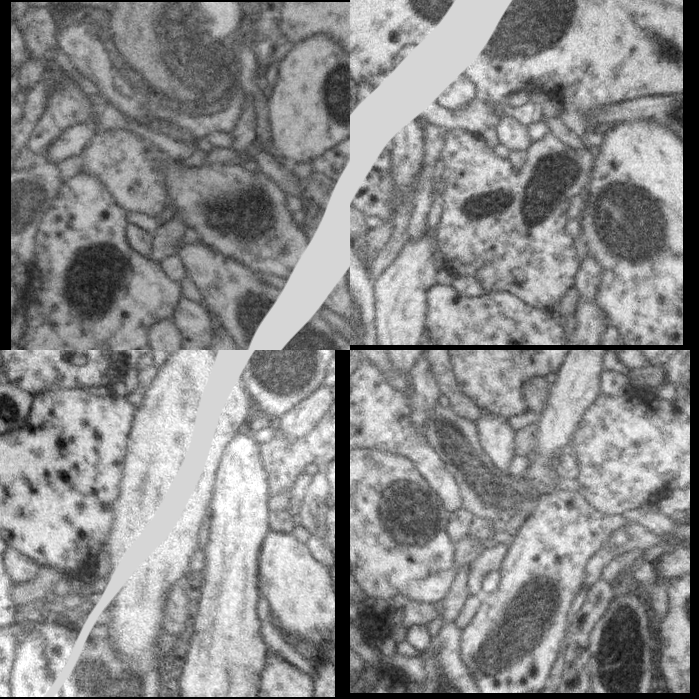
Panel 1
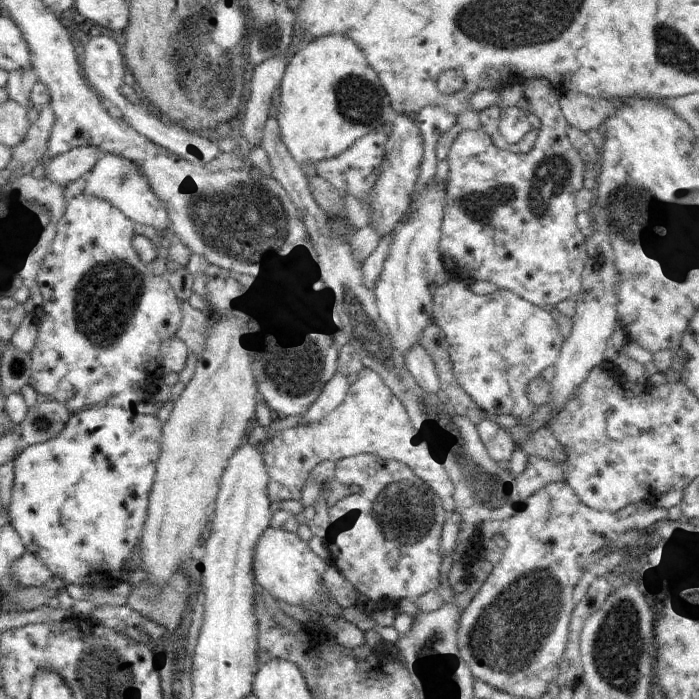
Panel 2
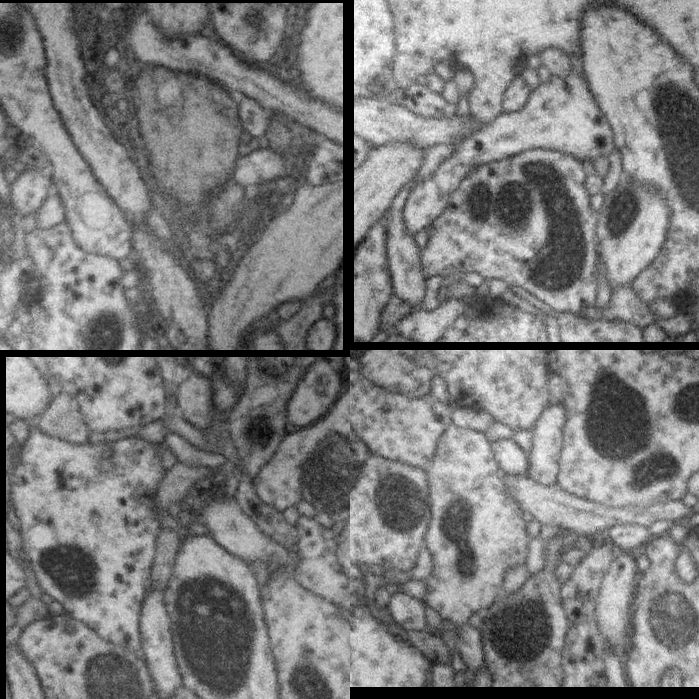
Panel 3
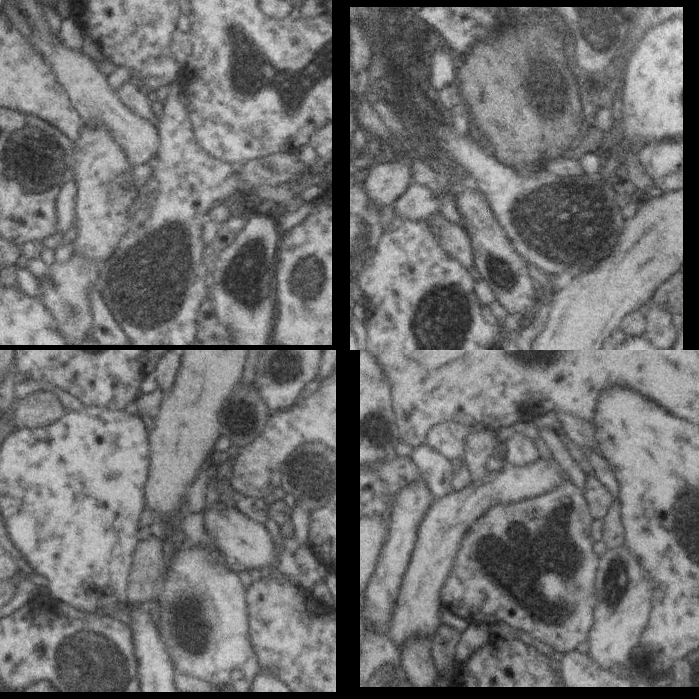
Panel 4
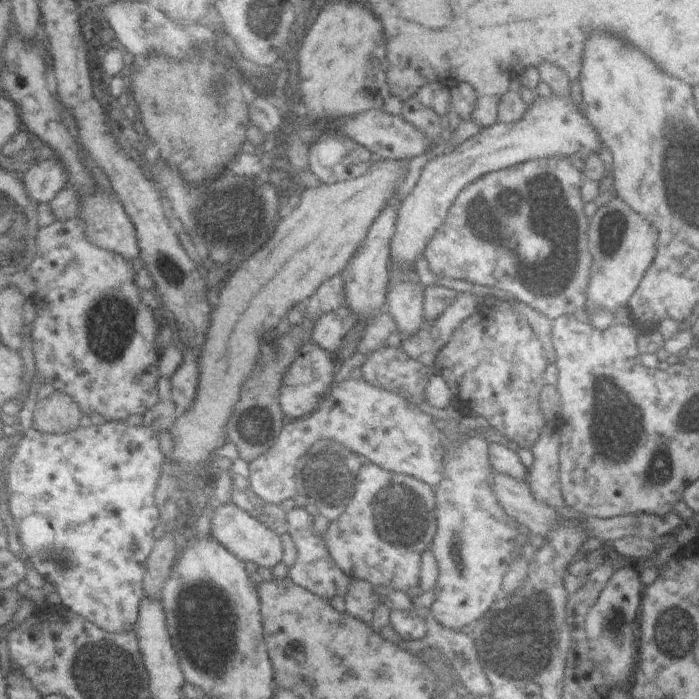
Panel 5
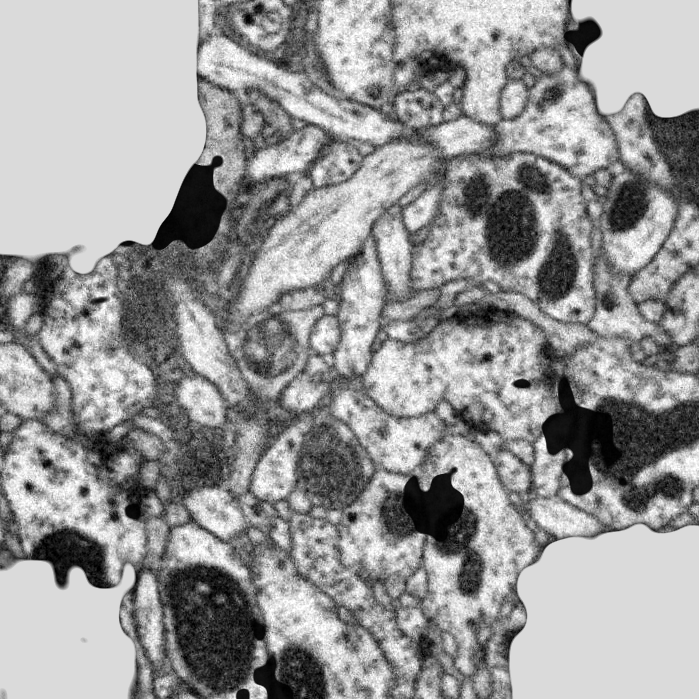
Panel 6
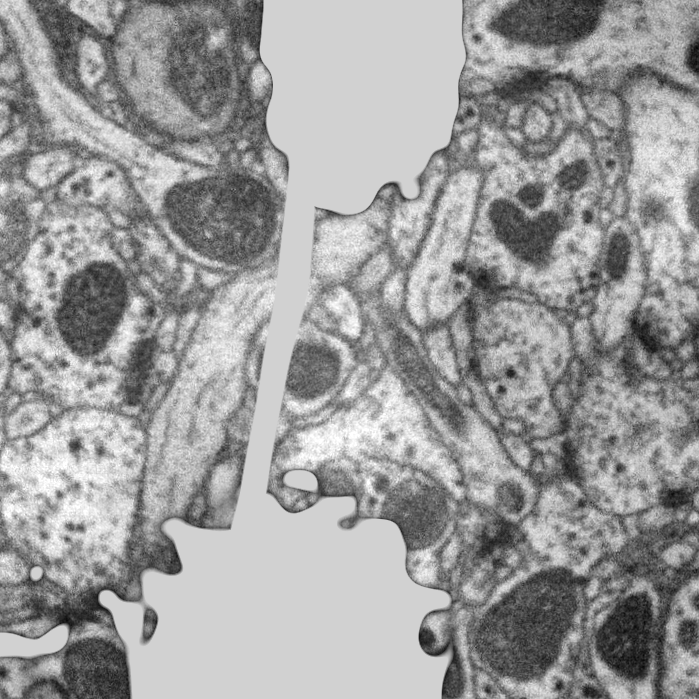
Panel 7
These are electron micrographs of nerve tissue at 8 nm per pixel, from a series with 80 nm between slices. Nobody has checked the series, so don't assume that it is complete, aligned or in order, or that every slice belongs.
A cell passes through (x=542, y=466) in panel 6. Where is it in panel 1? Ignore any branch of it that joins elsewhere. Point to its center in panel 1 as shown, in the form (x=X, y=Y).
(x=511, y=646)

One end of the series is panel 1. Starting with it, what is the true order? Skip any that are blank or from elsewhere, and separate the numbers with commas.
1, 2, 7, 4, 5, 3, 6

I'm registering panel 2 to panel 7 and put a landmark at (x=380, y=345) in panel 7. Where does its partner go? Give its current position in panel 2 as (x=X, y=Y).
(x=357, y=342)

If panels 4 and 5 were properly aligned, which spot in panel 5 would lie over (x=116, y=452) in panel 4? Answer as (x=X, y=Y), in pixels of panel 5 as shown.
(x=130, y=460)

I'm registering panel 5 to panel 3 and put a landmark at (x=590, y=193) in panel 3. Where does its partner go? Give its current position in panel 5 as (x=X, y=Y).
(x=586, y=201)

